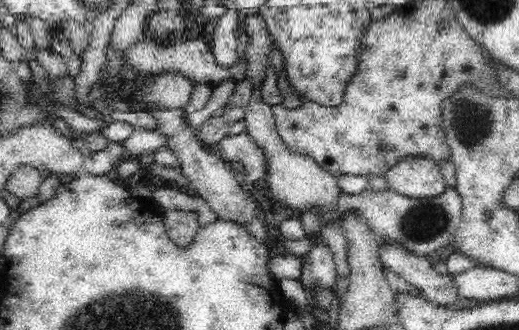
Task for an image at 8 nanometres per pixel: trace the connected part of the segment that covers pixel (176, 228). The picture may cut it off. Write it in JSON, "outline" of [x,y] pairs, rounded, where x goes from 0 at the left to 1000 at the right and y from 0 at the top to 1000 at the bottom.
{"outline":[[[324,636],[316,639],[312,670],[326,724],[349,755],[370,739],[385,694],[376,645]]]}

